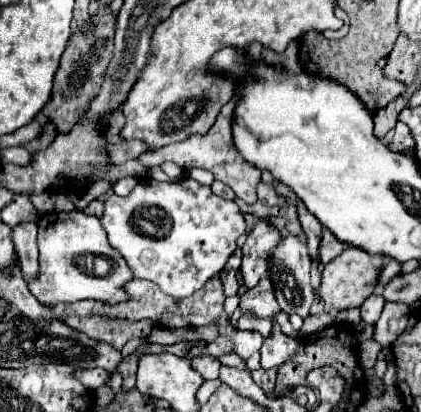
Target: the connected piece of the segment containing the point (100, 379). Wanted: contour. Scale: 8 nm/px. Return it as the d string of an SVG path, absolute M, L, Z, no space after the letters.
M94 368L94 370L80 370L80 372L76 372L76 378L78 378L88 390L98 390L98 388L110 384L112 374L108 374L108 372L102 370L102 368Z

